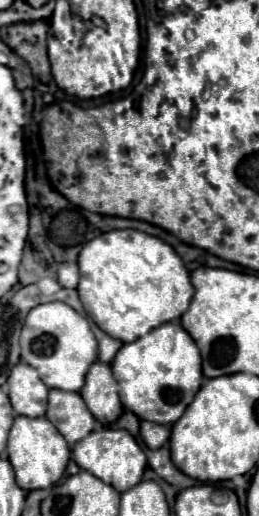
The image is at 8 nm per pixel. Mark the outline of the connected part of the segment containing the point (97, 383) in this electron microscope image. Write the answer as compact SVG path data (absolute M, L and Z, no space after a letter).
M101 361L91 365L85 385L79 393L85 399L89 411L97 417L101 425L115 423L123 413L123 405L119 399L119 391L117 391L111 367L103 365Z

